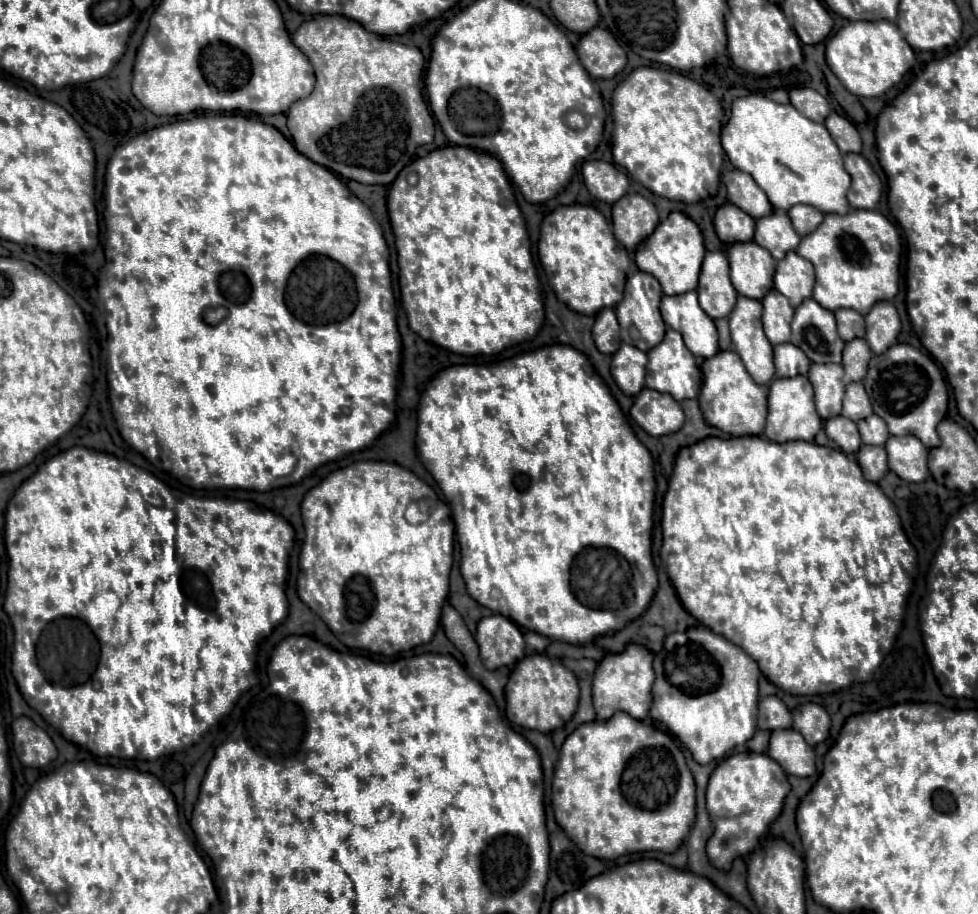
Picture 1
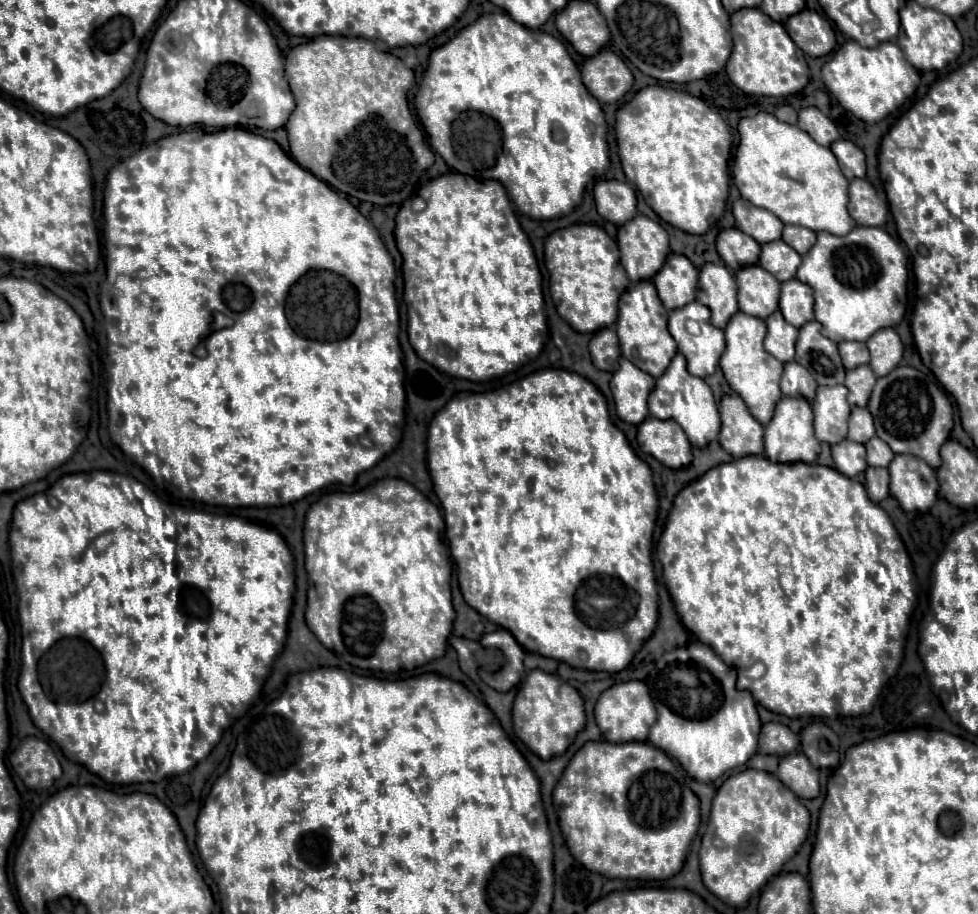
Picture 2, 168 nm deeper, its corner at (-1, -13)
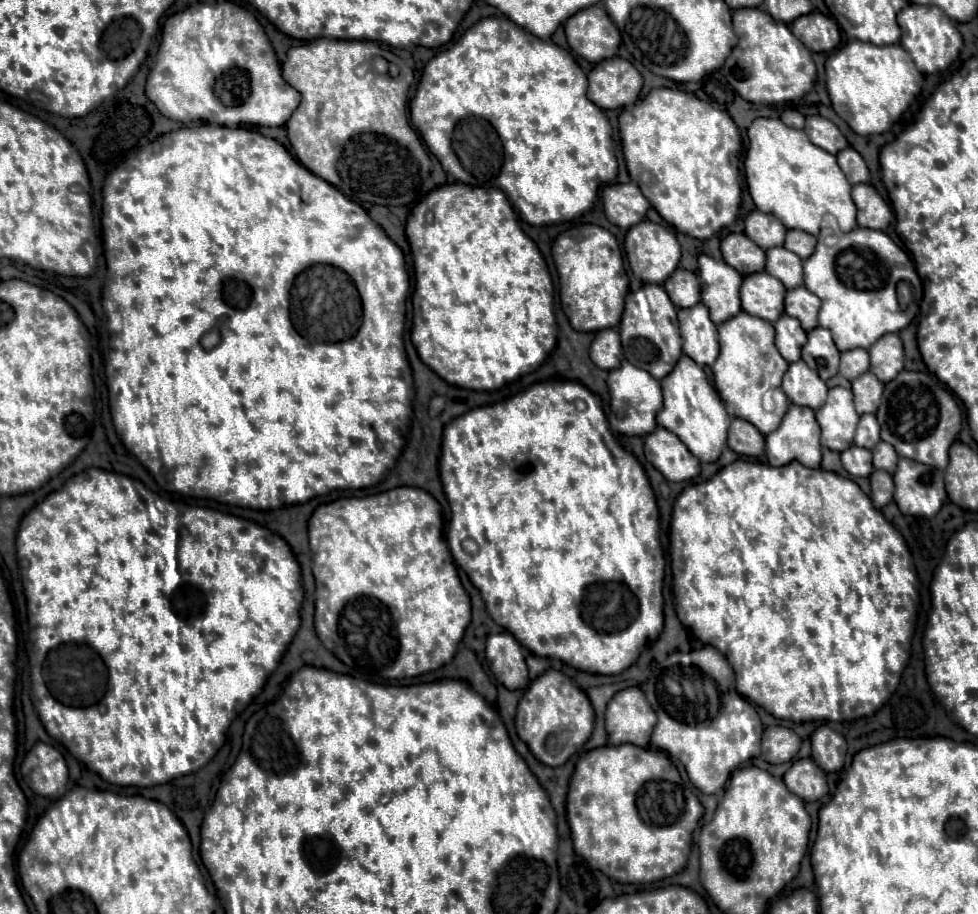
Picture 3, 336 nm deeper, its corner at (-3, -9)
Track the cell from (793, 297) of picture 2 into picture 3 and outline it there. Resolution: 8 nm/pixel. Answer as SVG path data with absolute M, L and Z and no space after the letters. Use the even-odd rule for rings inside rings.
M807 287L789 289L785 295L785 313L797 317L805 331L817 327L817 311L821 307L821 299L811 293Z

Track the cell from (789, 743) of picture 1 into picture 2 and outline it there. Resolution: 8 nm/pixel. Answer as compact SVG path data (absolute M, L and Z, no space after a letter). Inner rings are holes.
M791 753L785 755L779 763L777 777L787 785L791 791L795 791L797 797L803 799L815 799L819 797L819 769L811 767L809 759L803 753Z

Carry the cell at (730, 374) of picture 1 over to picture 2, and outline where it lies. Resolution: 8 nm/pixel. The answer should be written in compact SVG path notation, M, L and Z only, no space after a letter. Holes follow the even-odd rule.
M737 395L723 397L721 407L721 447L733 457L763 453L763 425L747 411L743 399Z

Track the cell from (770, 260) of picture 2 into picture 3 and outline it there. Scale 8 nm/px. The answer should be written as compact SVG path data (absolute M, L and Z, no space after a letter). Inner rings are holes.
M771 247L767 249L767 265L765 271L769 275L781 279L785 287L799 287L803 285L803 261L799 255L785 247Z

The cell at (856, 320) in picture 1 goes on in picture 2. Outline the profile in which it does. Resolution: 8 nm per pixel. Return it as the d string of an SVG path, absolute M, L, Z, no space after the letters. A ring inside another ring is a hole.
M843 341L843 343L839 343L839 355L841 355L843 365L845 365L847 371L851 367L859 367L863 363L869 363L869 351L867 351L865 343Z

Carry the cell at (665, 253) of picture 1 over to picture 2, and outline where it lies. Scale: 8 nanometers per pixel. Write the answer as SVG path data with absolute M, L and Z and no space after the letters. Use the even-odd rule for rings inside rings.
M669 255L667 263L653 279L657 293L663 305L671 311L677 307L685 307L687 303L695 301L695 287L697 287L697 269L695 265L683 255Z

